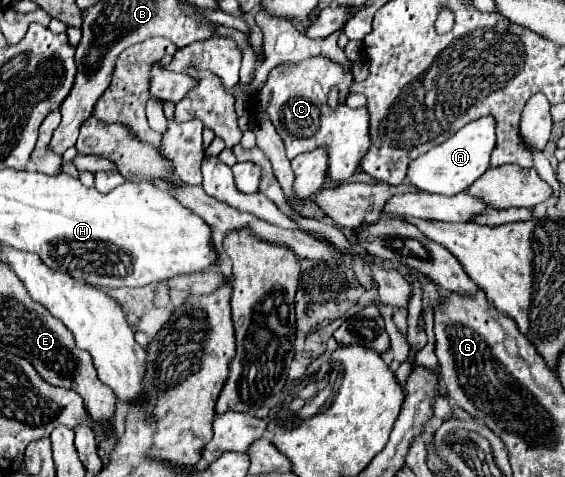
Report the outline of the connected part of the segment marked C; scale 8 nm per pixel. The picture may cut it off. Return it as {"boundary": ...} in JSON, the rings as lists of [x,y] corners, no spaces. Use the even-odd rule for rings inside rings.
{"boundary":[[[323,55],[307,57],[299,63],[281,63],[269,73],[267,81],[253,95],[253,99],[249,99],[249,113],[253,117],[269,117],[277,133],[283,137],[287,159],[293,159],[301,151],[311,151],[313,147],[327,145],[331,179],[347,181],[371,147],[367,107],[351,109],[346,103],[353,82],[351,71]],[[331,87],[337,87],[339,91],[339,105],[335,109],[327,103]]]}

